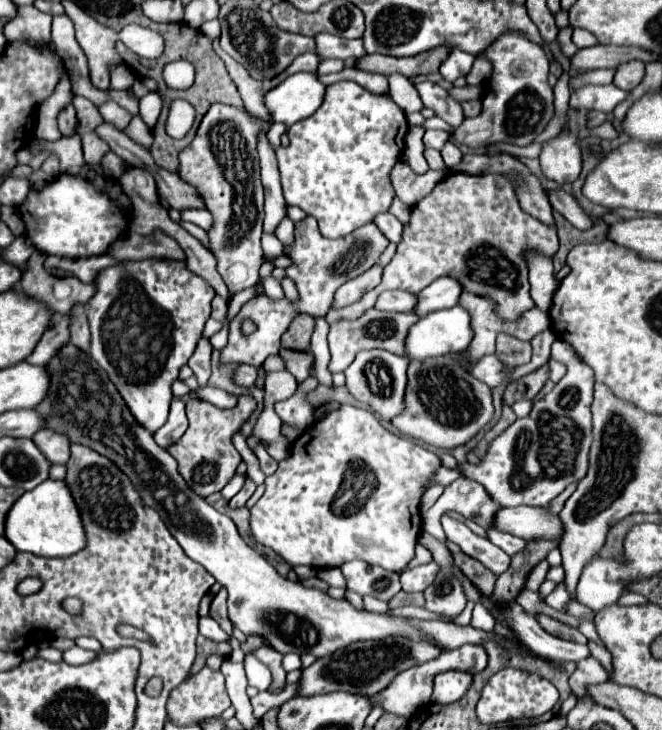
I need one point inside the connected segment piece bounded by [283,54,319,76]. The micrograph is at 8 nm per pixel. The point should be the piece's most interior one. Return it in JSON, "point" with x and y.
{"point":[301,64]}

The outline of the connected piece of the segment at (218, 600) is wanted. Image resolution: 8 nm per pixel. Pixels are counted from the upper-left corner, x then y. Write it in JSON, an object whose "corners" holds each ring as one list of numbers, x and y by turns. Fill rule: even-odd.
{"corners":[[221,588,213,600,211,600,211,608,209,608,209,616,227,632,231,634,231,622,229,622,229,616,227,616,227,590]]}

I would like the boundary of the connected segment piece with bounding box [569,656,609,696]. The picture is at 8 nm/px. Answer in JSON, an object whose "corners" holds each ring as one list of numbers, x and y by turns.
{"corners":[[593,656,589,658,583,658,579,664,577,664,577,670,575,674,569,678,569,684,573,688,573,692,577,696,585,696,585,690,581,688,583,684,597,684,597,682,605,682,609,676,607,676,607,670,601,666,599,660,595,660]]}

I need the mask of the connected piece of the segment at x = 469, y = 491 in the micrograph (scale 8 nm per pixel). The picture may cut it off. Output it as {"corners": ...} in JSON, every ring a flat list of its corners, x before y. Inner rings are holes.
{"corners":[[459,478,445,488,441,498,427,512,423,512,421,516,423,530,439,540,445,540,446,536,440,519,447,510,455,510,461,516,489,530,495,508,499,508,497,502,493,502,493,498,487,494,487,490,479,482,469,478]]}

